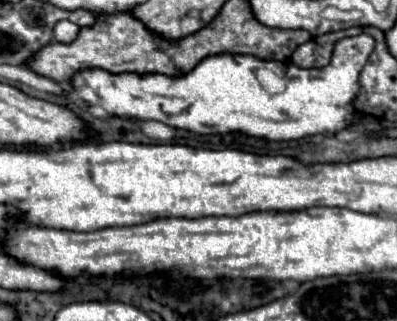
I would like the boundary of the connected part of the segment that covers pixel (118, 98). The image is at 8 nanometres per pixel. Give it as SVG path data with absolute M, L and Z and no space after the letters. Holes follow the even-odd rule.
M359 34L353 38L341 40L335 50L331 64L327 68L319 70L299 70L295 64L275 64L265 60L251 60L251 56L209 56L195 68L195 72L189 72L187 76L179 76L179 80L171 80L169 76L155 74L155 76L135 76L135 74L123 74L115 76L105 70L83 70L77 72L71 88L89 104L103 106L111 116L119 118L139 118L139 120L161 120L167 126L183 128L195 134L227 134L227 132L243 132L257 138L267 140L299 140L303 136L313 136L321 132L337 132L343 130L351 120L355 120L359 114L353 108L353 98L359 94L359 72L363 64L367 62L373 40L367 34ZM267 68L275 74L287 78L287 88L281 94L269 94L261 82L255 76L255 70Z

